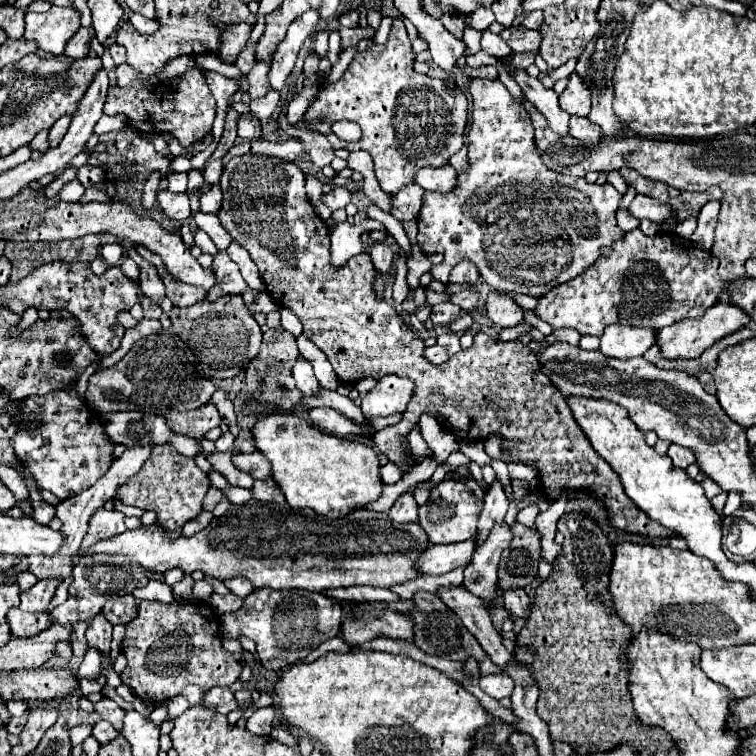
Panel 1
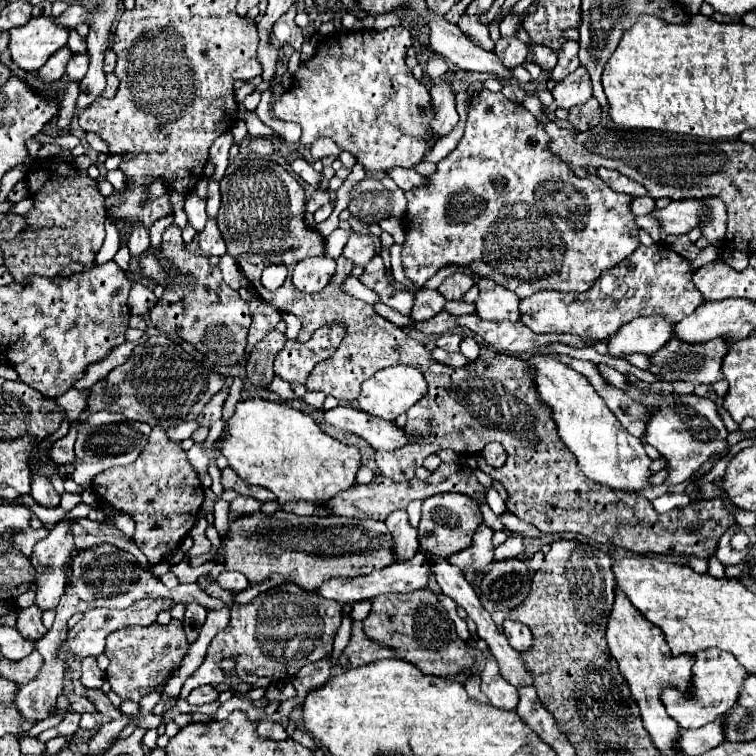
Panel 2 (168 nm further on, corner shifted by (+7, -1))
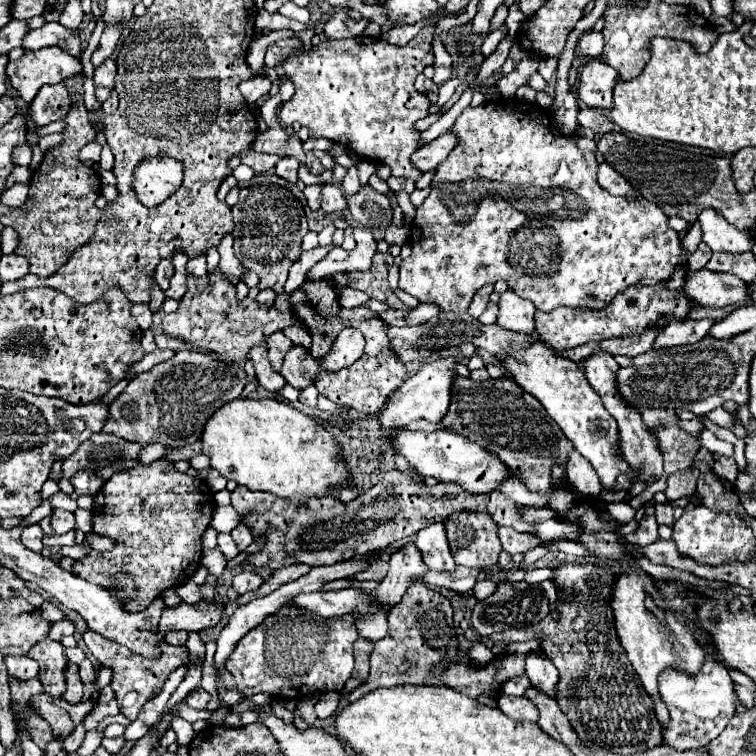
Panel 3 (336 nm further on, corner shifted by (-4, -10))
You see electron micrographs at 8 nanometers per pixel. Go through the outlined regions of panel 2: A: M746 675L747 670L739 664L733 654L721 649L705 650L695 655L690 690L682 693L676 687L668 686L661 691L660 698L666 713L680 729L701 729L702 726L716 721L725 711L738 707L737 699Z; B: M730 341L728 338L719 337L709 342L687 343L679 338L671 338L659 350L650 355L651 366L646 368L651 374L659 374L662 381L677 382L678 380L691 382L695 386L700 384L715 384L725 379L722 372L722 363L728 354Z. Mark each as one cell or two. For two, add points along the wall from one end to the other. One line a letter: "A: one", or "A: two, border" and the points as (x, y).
A: one
B: one

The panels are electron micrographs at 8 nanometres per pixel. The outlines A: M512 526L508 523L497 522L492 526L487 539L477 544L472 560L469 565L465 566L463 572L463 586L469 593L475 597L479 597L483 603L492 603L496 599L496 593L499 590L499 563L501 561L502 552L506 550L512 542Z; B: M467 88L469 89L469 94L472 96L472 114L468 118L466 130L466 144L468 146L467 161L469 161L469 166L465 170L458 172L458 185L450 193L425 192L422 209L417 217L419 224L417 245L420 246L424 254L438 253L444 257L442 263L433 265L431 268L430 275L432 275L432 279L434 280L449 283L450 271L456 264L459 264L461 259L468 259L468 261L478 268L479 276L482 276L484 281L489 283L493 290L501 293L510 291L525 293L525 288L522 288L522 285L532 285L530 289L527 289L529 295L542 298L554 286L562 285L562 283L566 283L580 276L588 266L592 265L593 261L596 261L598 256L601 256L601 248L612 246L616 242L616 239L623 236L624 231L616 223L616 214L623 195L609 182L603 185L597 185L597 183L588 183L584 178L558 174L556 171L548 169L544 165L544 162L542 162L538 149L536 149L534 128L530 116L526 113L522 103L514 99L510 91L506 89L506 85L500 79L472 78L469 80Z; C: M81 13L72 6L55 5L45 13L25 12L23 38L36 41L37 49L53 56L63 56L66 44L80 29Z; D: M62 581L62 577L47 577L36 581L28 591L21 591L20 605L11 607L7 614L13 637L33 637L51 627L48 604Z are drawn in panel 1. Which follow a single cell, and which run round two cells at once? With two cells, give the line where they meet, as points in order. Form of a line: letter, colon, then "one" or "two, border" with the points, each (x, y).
A: one
B: one
C: one
D: two, border (18, 607), (28, 611), (46, 612)

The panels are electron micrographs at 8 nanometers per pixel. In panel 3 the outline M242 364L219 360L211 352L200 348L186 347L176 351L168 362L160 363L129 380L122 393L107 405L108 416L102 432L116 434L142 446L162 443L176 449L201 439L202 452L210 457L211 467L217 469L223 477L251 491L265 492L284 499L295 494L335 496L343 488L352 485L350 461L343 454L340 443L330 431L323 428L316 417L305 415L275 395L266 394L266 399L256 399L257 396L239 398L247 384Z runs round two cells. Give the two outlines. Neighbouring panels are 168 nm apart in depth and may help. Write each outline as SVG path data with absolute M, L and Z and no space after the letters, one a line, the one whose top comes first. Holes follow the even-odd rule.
M186 347L176 351L168 362L160 363L152 367L150 371L139 373L129 380L122 393L119 393L114 401L107 405L108 416L102 432L116 434L127 441L140 443L142 446L149 445L149 443L162 443L178 449L178 447L193 444L200 439L207 419L210 419L213 413L216 413L229 401L239 398L240 393L243 392L247 384L247 375L242 364L241 362L219 360L211 352L200 348Z
M268 394L264 396L266 399L256 399L257 396L233 399L207 419L200 439L202 452L210 457L211 467L217 469L226 479L232 479L251 491L265 492L284 499L295 494L335 496L343 488L352 485L350 461L332 433L323 428L316 417L305 415L283 398Z

